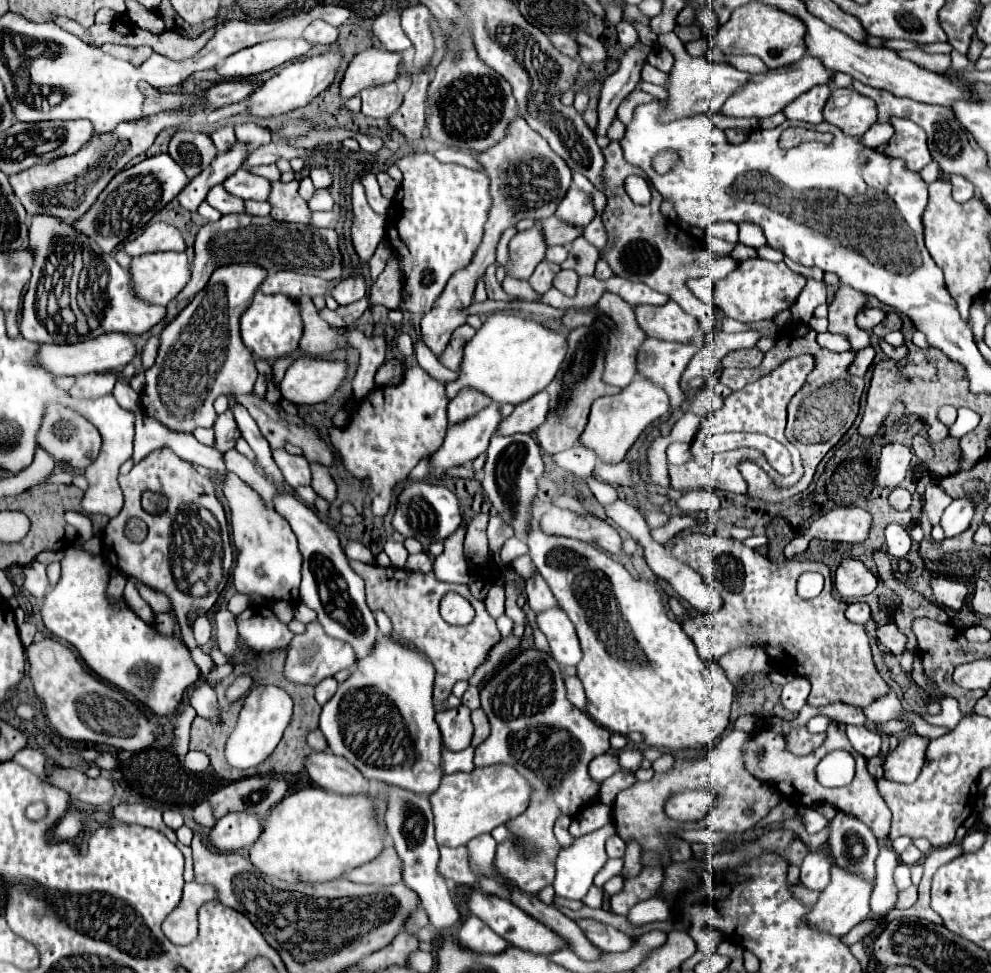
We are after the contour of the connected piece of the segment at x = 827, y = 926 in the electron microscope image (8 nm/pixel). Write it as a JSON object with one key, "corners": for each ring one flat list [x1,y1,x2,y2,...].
{"corners":[[837,866,831,868,831,884,819,894,817,904,805,914,803,924,807,928,831,934,831,936,845,936,853,926,869,918,869,896,873,886,867,886,863,878,855,878,855,874,847,874,847,870,839,870]]}

